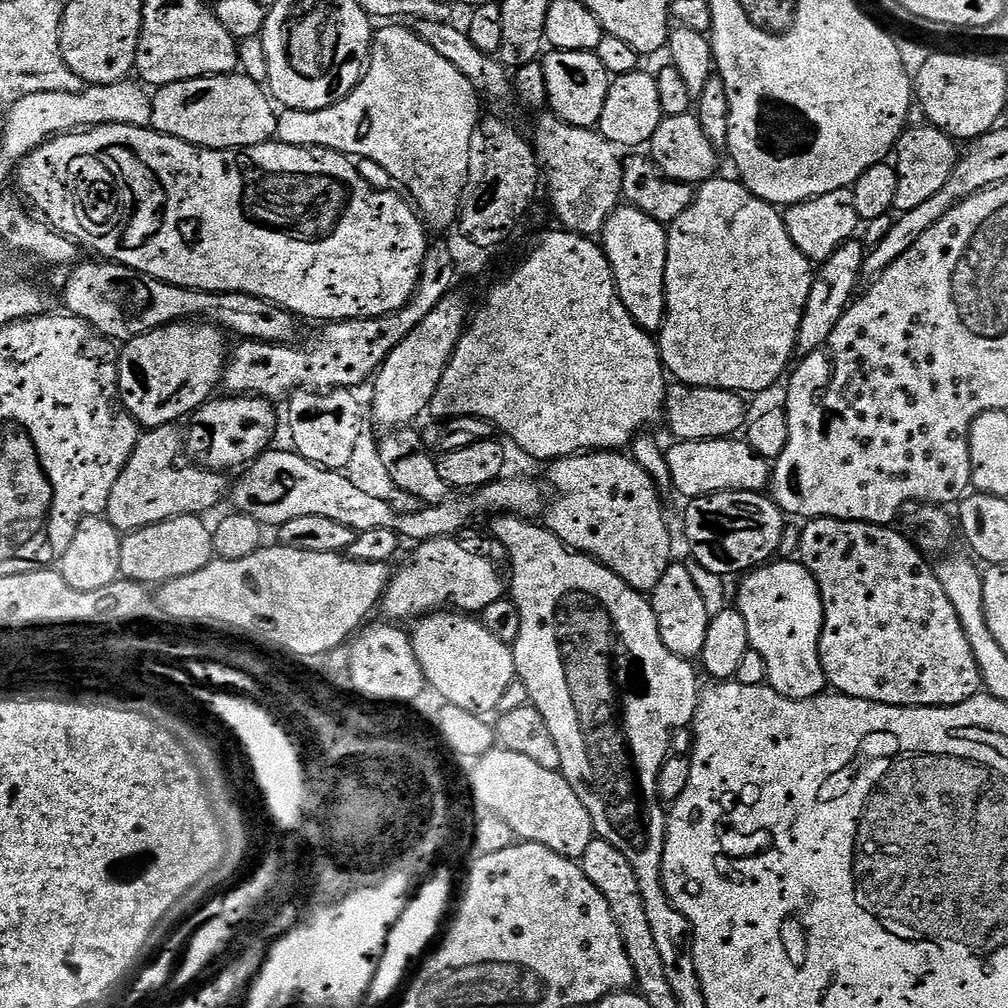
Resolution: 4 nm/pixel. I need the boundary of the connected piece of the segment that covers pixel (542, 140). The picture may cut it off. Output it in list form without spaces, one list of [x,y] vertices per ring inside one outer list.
[[[554,114],[547,115],[530,132],[530,140],[535,147],[536,161],[540,163],[546,188],[548,184],[548,200],[567,231],[589,238],[599,237],[608,215],[618,207],[624,194],[621,157],[616,157],[617,149],[599,131],[570,126]]]

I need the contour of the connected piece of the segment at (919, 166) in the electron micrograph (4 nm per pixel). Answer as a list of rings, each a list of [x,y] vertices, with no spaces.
[[[931,126],[909,127],[901,134],[894,149],[894,167],[898,174],[898,194],[894,194],[894,208],[897,213],[909,212],[922,206],[922,202],[934,198],[934,194],[938,194],[938,190],[946,186],[958,159],[956,148],[957,141]]]

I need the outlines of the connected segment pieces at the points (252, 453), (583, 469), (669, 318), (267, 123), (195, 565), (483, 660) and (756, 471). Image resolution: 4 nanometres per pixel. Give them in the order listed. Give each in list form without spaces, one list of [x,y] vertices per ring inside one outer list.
[[[225,395],[225,400],[213,398],[208,403],[196,409],[190,417],[188,432],[186,428],[186,451],[194,464],[209,470],[225,470],[224,468],[236,468],[247,466],[269,451],[272,435],[276,432],[276,412],[273,401],[266,400],[262,396],[233,396]]]
[[[620,450],[610,452],[586,452],[578,456],[567,456],[561,460],[553,460],[547,465],[548,480],[561,492],[561,496],[556,501],[547,505],[546,511],[542,516],[543,527],[551,530],[563,544],[572,549],[573,552],[582,552],[586,556],[592,557],[602,566],[606,566],[614,574],[618,574],[618,578],[622,578],[622,582],[626,582],[636,592],[650,594],[658,586],[658,582],[662,582],[662,574],[666,574],[672,556],[672,536],[668,533],[668,520],[664,517],[664,504],[660,501],[661,493],[658,491],[655,482],[650,478],[650,474],[646,474],[646,470],[642,470],[642,466],[632,459],[631,455],[625,454]]]
[[[713,178],[699,185],[695,189],[692,204],[686,210],[686,214],[678,214],[678,218],[668,228],[668,253],[666,254],[666,278],[664,279],[666,310],[664,311],[664,324],[658,333],[660,357],[667,375],[681,384],[689,384],[695,388],[717,388],[741,394],[764,392],[779,382],[780,375],[782,375],[782,380],[796,356],[796,339],[802,324],[803,311],[806,310],[807,298],[810,296],[814,264],[813,261],[804,257],[802,250],[798,250],[798,246],[794,246],[784,225],[783,215],[773,205],[754,196],[752,191],[745,188],[739,179],[720,179]]]
[[[243,74],[203,76],[174,82],[167,84],[165,88],[156,88],[151,99],[153,106],[151,127],[163,136],[173,136],[185,140],[188,144],[196,144],[199,148],[249,148],[255,144],[269,143],[276,134],[278,112],[269,93]]]
[[[199,515],[175,516],[157,524],[129,532],[120,541],[122,560],[120,575],[145,586],[159,586],[168,580],[194,574],[212,563],[212,528],[204,525]]]
[[[437,610],[421,616],[411,625],[410,635],[414,654],[424,671],[424,678],[429,689],[432,688],[441,696],[445,704],[453,704],[468,712],[490,714],[496,712],[498,702],[502,702],[502,694],[517,679],[516,663],[510,645],[494,638],[490,630],[479,619],[468,614],[457,614],[452,610]]]
[[[725,438],[722,440],[677,440],[667,449],[668,465],[672,475],[671,487],[677,488],[684,498],[713,496],[719,492],[759,492],[769,487],[772,470],[769,461],[764,460],[753,450],[747,439]]]

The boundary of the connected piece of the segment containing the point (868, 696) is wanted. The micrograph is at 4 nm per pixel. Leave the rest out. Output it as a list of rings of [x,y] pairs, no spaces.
[[[820,518],[808,520],[805,528],[800,532],[800,546],[798,560],[804,564],[806,570],[813,575],[821,592],[821,601],[824,604],[824,625],[820,636],[820,658],[822,670],[825,672],[827,683],[841,696],[853,696],[870,702],[878,702],[886,706],[899,708],[945,708],[966,702],[974,698],[981,691],[982,683],[978,662],[967,641],[966,631],[962,628],[958,613],[950,598],[946,598],[946,590],[938,583],[935,567],[926,559],[923,552],[908,539],[903,531],[895,527],[882,524],[867,524],[857,520],[835,520],[834,518]]]

